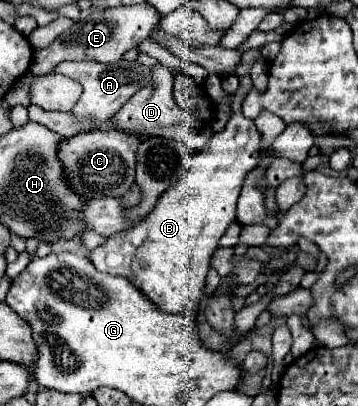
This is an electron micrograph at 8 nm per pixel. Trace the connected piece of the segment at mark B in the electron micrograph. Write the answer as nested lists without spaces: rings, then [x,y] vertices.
[[[233,113],[227,121],[227,127],[221,133],[213,133],[205,151],[199,151],[191,157],[191,167],[187,175],[175,183],[171,189],[163,193],[157,207],[145,217],[143,223],[121,231],[119,235],[109,237],[103,245],[89,251],[89,261],[95,269],[127,277],[135,287],[139,287],[155,305],[159,305],[167,313],[183,311],[191,301],[201,303],[205,301],[205,275],[209,271],[211,255],[215,253],[219,239],[223,237],[225,229],[237,219],[237,199],[241,185],[249,171],[253,171],[259,163],[259,143],[261,135],[255,129],[255,123],[241,113]]]

